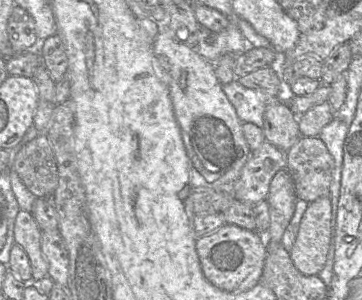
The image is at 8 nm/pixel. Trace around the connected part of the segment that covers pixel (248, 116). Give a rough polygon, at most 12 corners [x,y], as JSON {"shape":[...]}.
{"shape":[[238,79],[222,89],[242,122],[261,129],[266,108],[280,100]]}

